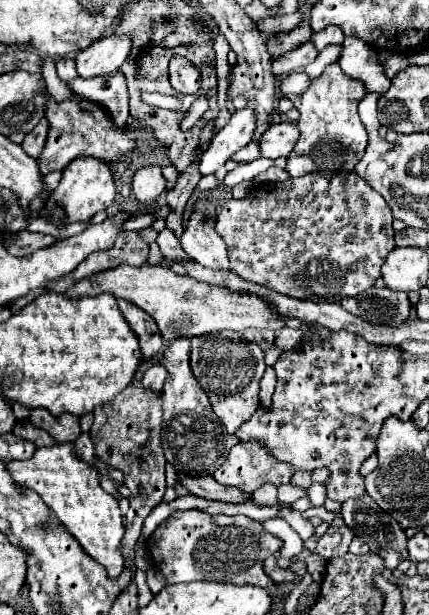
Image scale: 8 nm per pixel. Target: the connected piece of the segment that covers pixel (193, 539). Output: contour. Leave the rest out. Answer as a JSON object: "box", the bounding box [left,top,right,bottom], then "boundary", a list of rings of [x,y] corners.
{"box":[149,508,283,598],"boundary":[[[197,508],[175,512],[149,538],[149,552],[167,584],[213,580],[231,584],[253,584],[269,588],[277,598],[275,582],[263,572],[263,560],[273,556],[283,546],[283,540],[265,532],[259,522],[247,516],[211,516]]]}

